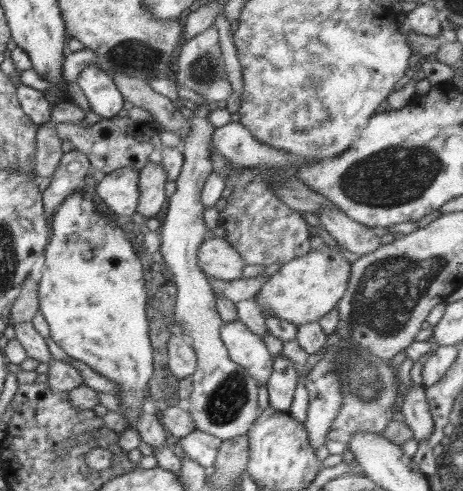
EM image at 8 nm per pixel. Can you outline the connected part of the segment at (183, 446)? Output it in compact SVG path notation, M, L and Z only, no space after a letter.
M195 430L191 434L180 438L179 452L183 452L200 466L209 470L215 463L218 447L222 441L217 436Z

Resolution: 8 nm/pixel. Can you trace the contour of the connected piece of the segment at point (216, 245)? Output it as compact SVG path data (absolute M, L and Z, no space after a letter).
M213 237L202 241L198 251L199 267L219 280L243 278L242 268L246 266L240 253L225 238Z

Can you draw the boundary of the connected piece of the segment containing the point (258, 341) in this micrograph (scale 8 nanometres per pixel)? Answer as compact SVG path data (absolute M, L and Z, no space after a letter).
M237 318L224 323L220 338L228 349L230 360L245 368L258 385L267 382L272 374L273 356L260 336Z

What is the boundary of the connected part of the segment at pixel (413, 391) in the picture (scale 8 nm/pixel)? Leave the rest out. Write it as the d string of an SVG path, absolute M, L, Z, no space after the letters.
M411 385L405 392L404 400L400 405L404 424L412 430L417 442L432 435L434 422L429 411L424 386Z

